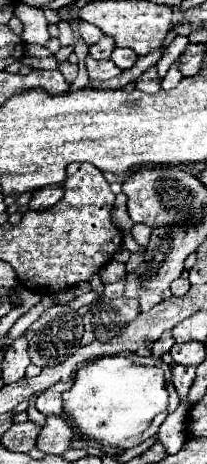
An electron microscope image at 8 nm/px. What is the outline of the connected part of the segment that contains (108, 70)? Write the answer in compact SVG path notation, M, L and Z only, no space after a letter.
M91 55L85 57L85 67L87 67L89 79L93 79L93 81L109 81L121 73L113 61L97 61Z

